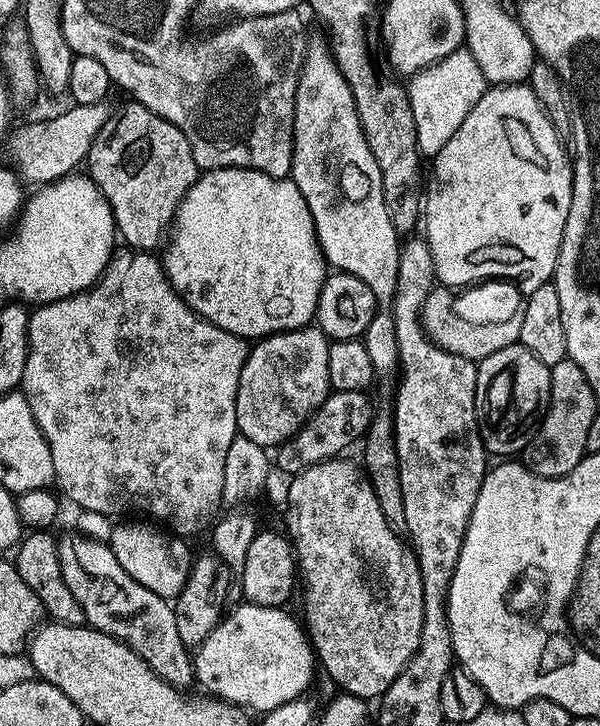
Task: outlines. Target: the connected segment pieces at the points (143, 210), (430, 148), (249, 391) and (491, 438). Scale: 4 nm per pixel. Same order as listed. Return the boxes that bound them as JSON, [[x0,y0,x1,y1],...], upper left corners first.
[[86,106,202,250],[406,46,489,158],[236,326,330,450],[476,343,552,458]]

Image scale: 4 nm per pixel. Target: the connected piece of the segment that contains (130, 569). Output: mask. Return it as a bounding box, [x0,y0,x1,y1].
[108,520,192,600]

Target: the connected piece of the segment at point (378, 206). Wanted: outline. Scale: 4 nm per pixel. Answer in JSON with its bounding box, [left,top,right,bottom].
[290,55,401,295]

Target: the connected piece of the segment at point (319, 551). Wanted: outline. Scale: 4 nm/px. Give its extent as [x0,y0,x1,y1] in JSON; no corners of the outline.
[286,458,426,702]

